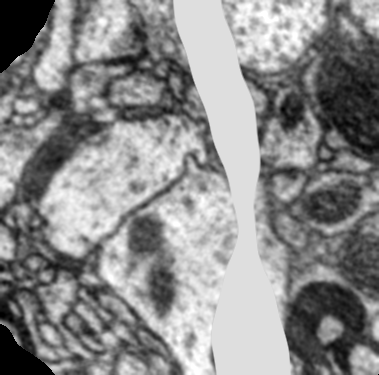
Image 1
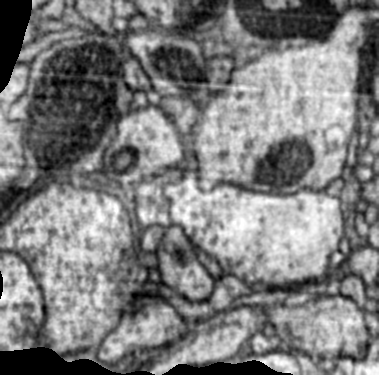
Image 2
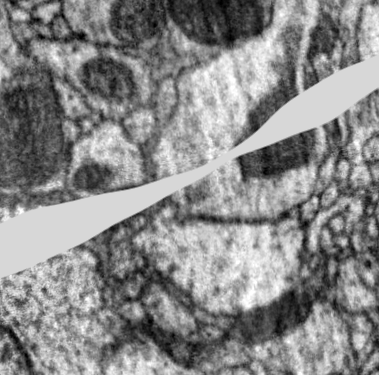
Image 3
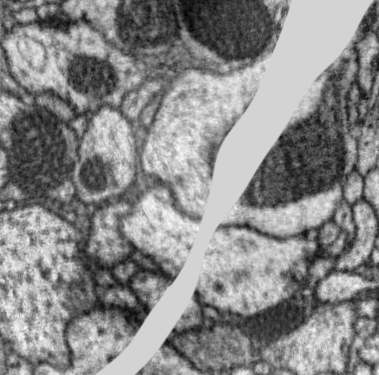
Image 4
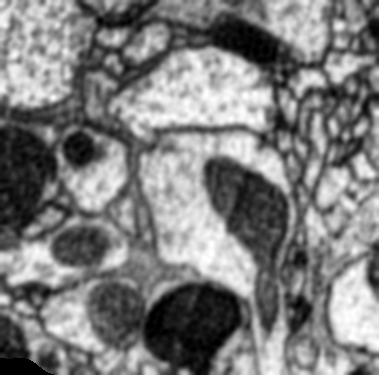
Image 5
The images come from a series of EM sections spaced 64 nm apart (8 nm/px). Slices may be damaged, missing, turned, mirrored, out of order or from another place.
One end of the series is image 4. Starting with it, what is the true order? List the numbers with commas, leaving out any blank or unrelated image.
4, 5, 3, 1, 2

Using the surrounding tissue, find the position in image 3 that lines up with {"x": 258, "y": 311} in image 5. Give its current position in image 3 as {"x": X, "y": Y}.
{"x": 282, "y": 20}

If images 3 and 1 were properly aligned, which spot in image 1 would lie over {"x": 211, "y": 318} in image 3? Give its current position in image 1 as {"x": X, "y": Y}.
{"x": 110, "y": 119}

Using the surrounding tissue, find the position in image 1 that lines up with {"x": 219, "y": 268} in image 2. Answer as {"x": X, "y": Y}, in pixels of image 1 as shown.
{"x": 122, "y": 117}

